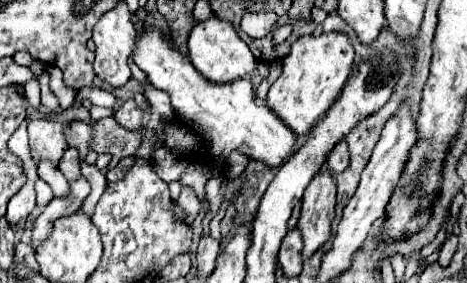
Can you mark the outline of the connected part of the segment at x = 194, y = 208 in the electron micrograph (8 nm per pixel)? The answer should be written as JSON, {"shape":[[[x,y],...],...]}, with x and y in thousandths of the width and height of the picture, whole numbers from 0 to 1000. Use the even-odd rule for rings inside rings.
{"shape":[[[392,654],[392,661],[388,661],[388,689],[383,689],[379,717],[383,717],[383,731],[400,753],[400,781],[409,788],[409,781],[422,767],[422,753],[426,753],[426,703],[422,703],[418,675],[413,675],[409,661]]]}

